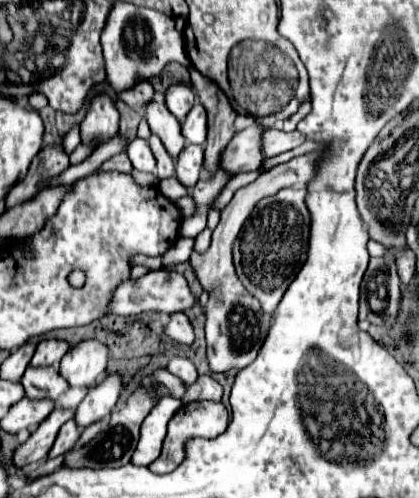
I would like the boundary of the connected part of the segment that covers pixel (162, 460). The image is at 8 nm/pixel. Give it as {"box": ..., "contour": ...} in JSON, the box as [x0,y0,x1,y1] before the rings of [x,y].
{"box":[150,401,230,473],"contour":[[[196,401],[196,403],[188,403],[188,405],[182,405],[176,415],[172,417],[172,421],[168,423],[168,435],[164,439],[164,447],[162,447],[162,453],[160,457],[152,463],[154,467],[150,467],[150,471],[154,473],[170,473],[172,469],[176,469],[182,459],[184,459],[184,443],[190,439],[190,437],[218,437],[222,435],[222,431],[226,431],[230,423],[230,417],[228,417],[228,411],[222,403],[214,403],[214,401]]]}

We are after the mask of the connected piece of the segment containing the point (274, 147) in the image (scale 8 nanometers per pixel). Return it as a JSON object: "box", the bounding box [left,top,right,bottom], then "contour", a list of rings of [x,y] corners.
{"box":[262,129,304,157],"contour":[[[266,129],[264,139],[262,139],[262,155],[264,157],[276,157],[284,151],[298,147],[300,143],[304,143],[304,137],[298,131],[284,133],[280,129]]]}

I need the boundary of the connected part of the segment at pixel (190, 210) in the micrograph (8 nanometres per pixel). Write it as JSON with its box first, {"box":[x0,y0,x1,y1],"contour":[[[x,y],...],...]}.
{"box":[176,195,196,217],"contour":[[[192,195],[180,197],[176,203],[178,203],[178,207],[182,207],[182,217],[192,217],[196,213],[196,203],[194,203]]]}

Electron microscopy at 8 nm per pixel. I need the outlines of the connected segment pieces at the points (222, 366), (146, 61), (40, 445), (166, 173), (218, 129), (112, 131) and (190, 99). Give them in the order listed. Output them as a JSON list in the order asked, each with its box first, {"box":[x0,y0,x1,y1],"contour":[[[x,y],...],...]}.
[{"box":[190,155,316,373],"contour":[[[316,155],[294,157],[288,163],[276,165],[270,171],[262,173],[254,183],[250,183],[234,193],[232,201],[220,215],[218,227],[212,233],[210,249],[204,255],[200,255],[196,251],[192,253],[190,263],[200,279],[202,287],[208,289],[208,293],[210,293],[210,299],[206,303],[206,343],[208,343],[210,369],[214,373],[248,367],[256,359],[256,355],[266,339],[268,327],[270,327],[270,315],[266,315],[260,309],[258,299],[252,299],[252,295],[244,289],[244,285],[240,283],[240,279],[234,271],[232,243],[238,237],[242,223],[250,217],[250,211],[256,207],[256,203],[260,199],[264,199],[268,195],[276,195],[280,189],[290,187],[294,183],[306,185],[310,179],[314,179],[314,173],[316,173]]]},{"box":[102,1,190,93],"contour":[[[124,1],[114,3],[110,9],[102,31],[102,49],[106,59],[106,79],[116,93],[132,87],[142,79],[160,75],[164,65],[170,61],[190,65],[190,59],[184,49],[184,37],[180,31],[176,31],[172,17]]]},{"box":[12,409,74,467],"contour":[[[54,409],[42,423],[40,427],[28,437],[26,443],[20,443],[12,455],[12,463],[14,467],[26,467],[30,463],[36,463],[40,459],[48,457],[48,451],[60,431],[60,427],[74,417],[74,411],[62,411],[62,409]]]},{"box":[148,135,174,179],"contour":[[[152,135],[152,137],[148,139],[148,143],[150,143],[150,149],[152,149],[152,153],[154,153],[156,161],[158,161],[158,177],[160,177],[160,179],[172,177],[172,173],[174,173],[174,159],[166,153],[162,141],[160,141],[156,135]]]},{"box":[190,65,238,171],"contour":[[[192,65],[190,77],[192,77],[192,87],[200,95],[200,103],[208,111],[208,141],[204,149],[204,161],[208,163],[210,171],[218,171],[218,161],[222,149],[228,145],[228,141],[234,137],[234,119],[238,113],[230,107],[230,101],[226,95],[220,91],[220,87],[212,81],[206,79],[202,73],[198,73]]]},{"box":[80,93,118,143],"contour":[[[98,93],[92,97],[88,113],[80,123],[84,143],[106,143],[118,133],[118,109],[110,95]]]},{"box":[166,83,194,123],"contour":[[[174,83],[166,89],[166,105],[176,115],[176,119],[182,123],[182,119],[188,115],[188,111],[194,105],[194,91],[190,85]]]}]

